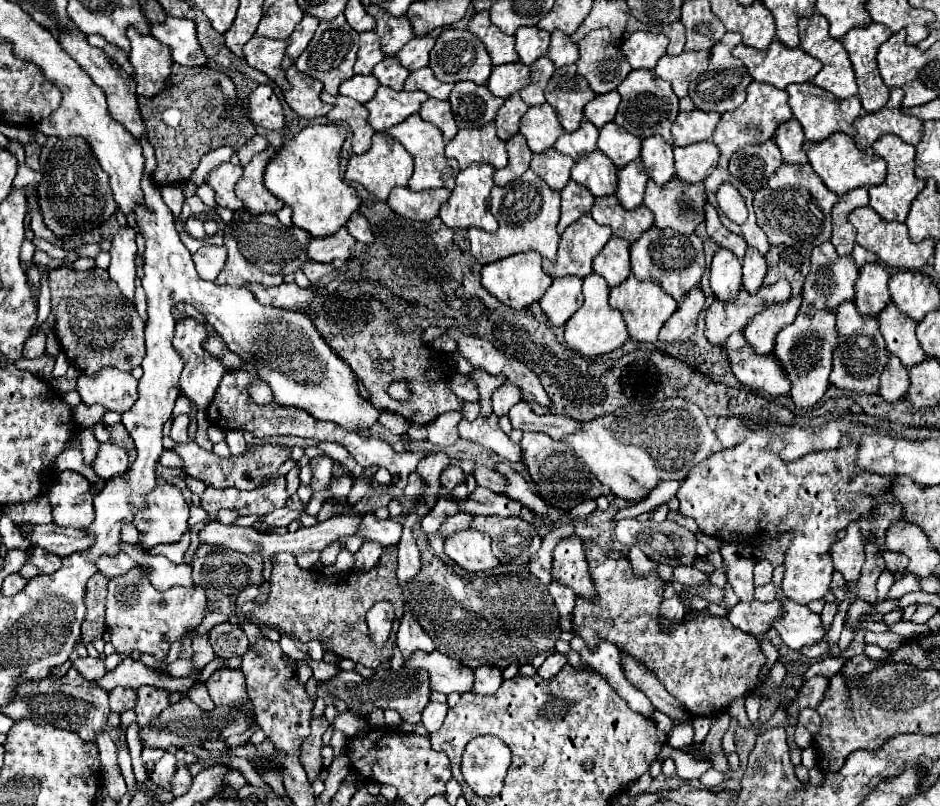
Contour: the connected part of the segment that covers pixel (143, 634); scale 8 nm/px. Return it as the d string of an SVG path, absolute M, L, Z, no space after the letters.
M130 570L126 576L108 582L106 598L106 626L110 630L110 642L118 654L132 650L152 654L156 660L166 658L172 642L180 640L188 630L196 628L204 620L206 592L196 588L174 586L166 592L158 592L146 578L144 570Z

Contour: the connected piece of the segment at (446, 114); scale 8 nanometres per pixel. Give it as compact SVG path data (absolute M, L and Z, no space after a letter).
M428 98L420 108L420 116L426 122L436 124L436 128L442 132L446 142L450 142L458 132L452 110L450 110L450 102L440 102L436 98Z

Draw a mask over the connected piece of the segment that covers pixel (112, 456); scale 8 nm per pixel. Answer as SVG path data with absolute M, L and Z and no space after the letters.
M106 442L106 444L100 444L98 454L92 462L92 468L102 480L110 480L112 476L118 476L128 470L128 456L116 444Z

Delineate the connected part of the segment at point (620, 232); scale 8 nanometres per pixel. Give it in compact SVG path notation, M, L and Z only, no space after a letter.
M608 196L608 198L596 198L590 216L604 226L610 226L614 236L624 238L626 242L636 242L636 238L640 238L640 234L644 234L646 230L652 228L654 224L654 214L644 208L638 206L634 210L624 210L616 196Z

